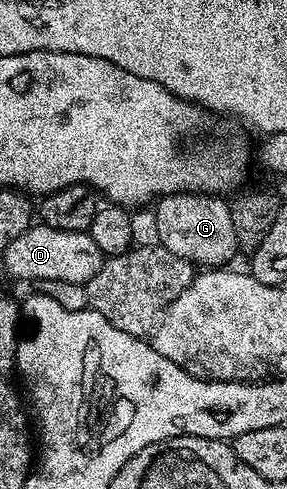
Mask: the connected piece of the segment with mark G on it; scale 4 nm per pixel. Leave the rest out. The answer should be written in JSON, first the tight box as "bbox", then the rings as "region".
{"bbox":[153,193,240,267],"region":[[[170,193],[153,205],[159,244],[196,267],[223,267],[240,252],[228,202],[209,193]]]}

